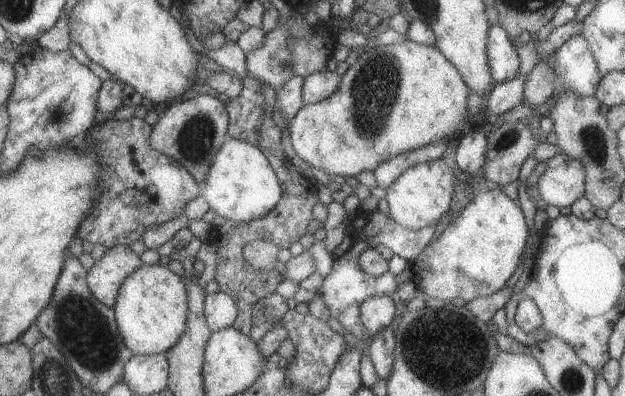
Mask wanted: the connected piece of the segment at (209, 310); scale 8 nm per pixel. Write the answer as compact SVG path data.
M220 290L207 295L206 316L214 333L234 327L240 314L240 305L232 294Z

